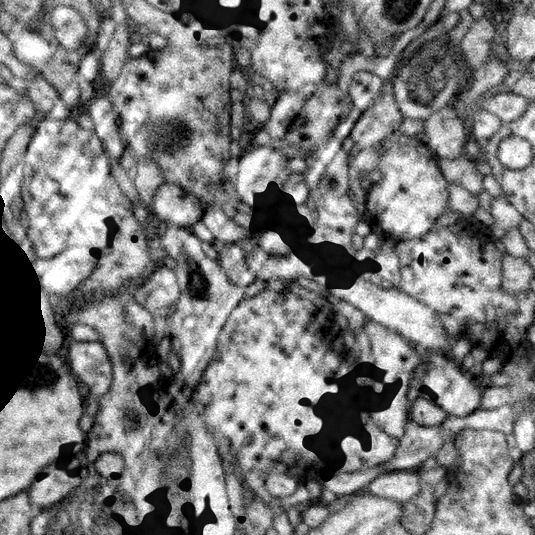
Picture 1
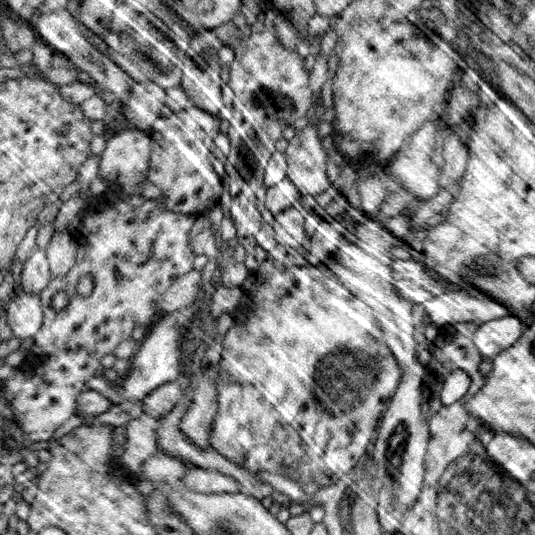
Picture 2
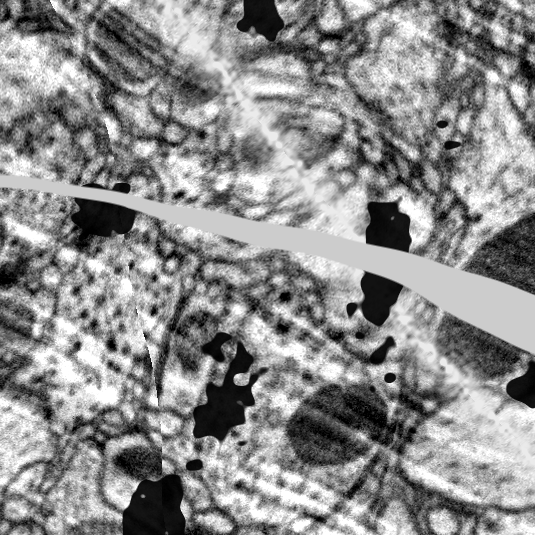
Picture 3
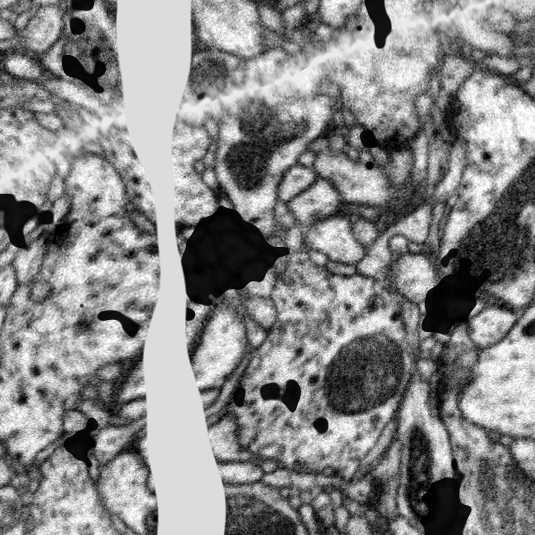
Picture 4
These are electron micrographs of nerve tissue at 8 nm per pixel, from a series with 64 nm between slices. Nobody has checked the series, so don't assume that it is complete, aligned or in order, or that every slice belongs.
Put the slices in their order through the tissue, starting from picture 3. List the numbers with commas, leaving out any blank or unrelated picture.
3, 4, 2, 1

